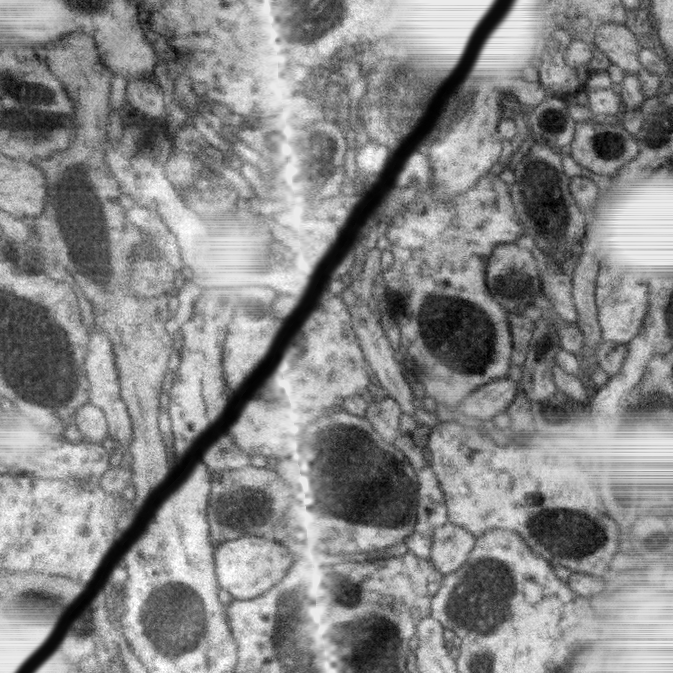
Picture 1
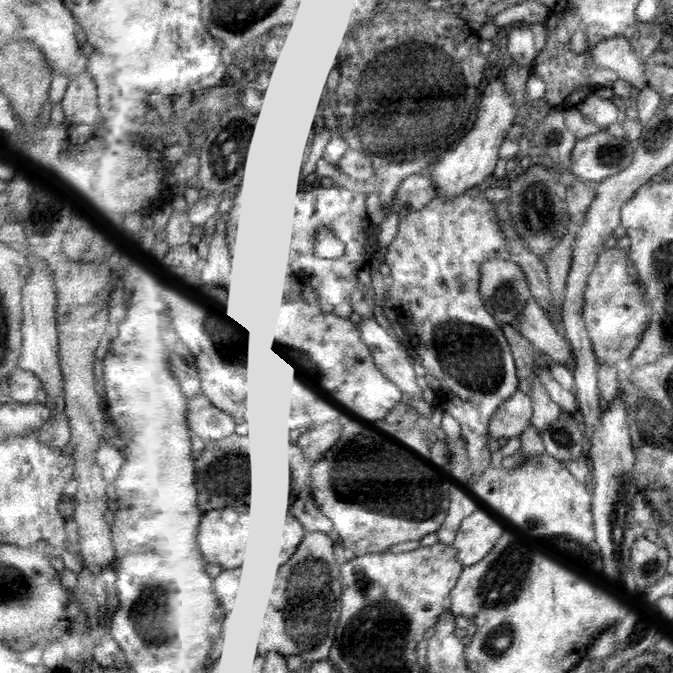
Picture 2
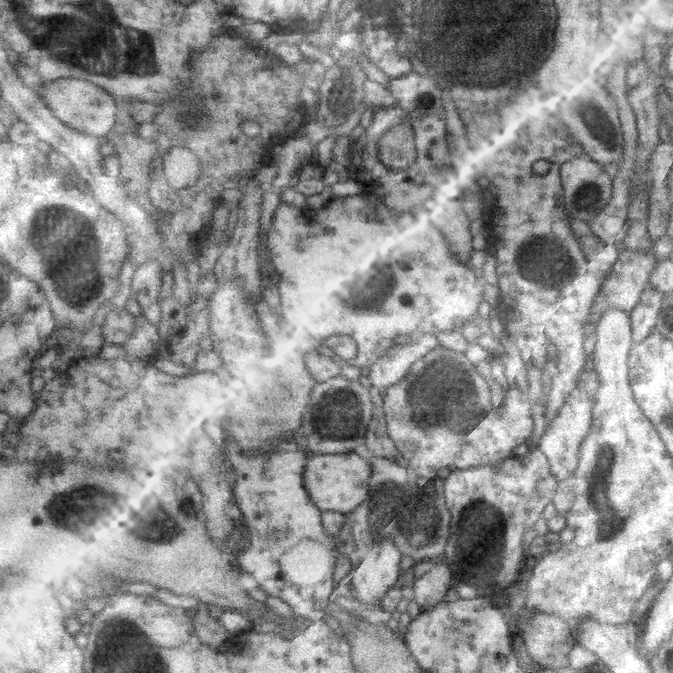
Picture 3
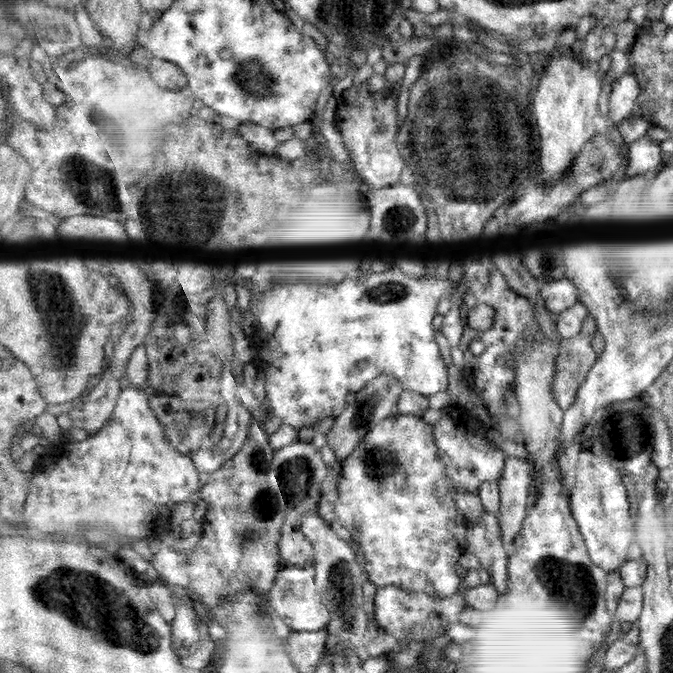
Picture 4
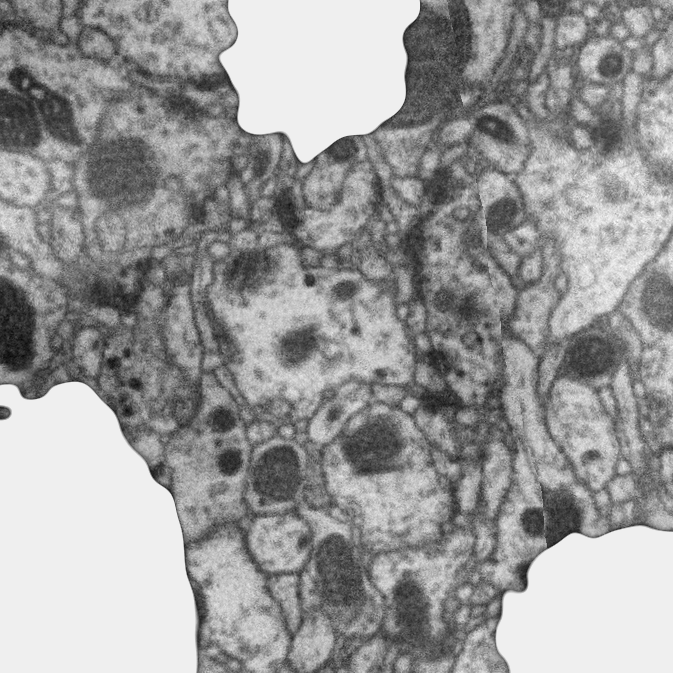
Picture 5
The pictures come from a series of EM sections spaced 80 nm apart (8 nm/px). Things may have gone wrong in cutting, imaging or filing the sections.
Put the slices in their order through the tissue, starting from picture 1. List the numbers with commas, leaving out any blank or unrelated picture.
1, 2, 3, 5, 4

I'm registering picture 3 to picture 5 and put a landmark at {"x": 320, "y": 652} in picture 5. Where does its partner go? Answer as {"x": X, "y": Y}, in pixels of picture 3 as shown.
{"x": 388, "y": 567}

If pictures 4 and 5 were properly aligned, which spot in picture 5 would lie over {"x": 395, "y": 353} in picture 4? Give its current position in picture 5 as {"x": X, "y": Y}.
{"x": 364, "y": 349}

